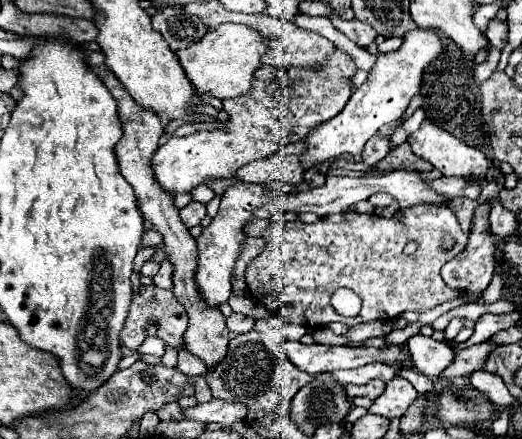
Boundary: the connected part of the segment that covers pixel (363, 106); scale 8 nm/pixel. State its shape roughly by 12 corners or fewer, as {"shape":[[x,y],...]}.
{"shape":[[413,29],[379,53],[345,109],[307,135],[313,163],[357,155],[421,93],[445,51],[433,29]]}

